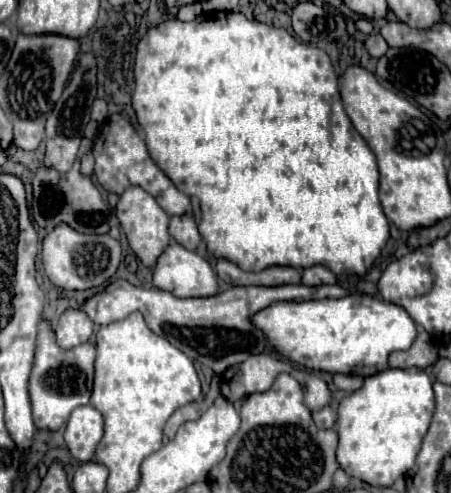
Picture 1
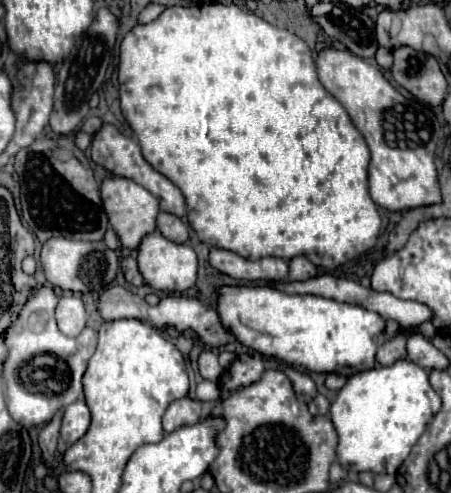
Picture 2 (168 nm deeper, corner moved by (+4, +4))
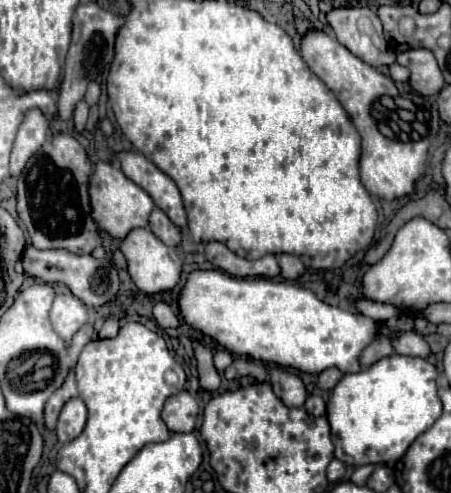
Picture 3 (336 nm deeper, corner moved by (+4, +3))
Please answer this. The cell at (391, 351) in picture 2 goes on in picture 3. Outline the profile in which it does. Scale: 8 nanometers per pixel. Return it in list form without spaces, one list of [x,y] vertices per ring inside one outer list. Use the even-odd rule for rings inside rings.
[[[378,336],[378,338],[362,352],[360,364],[362,364],[362,368],[368,368],[368,366],[372,366],[374,362],[378,362],[380,358],[386,358],[386,356],[390,356],[390,354],[394,354],[394,346],[392,346],[390,338]]]

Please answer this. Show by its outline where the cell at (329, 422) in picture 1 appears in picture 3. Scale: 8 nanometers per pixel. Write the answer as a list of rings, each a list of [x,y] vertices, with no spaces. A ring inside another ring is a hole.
[[[310,396],[304,404],[304,408],[312,414],[312,416],[324,416],[326,414],[326,404],[320,396]]]

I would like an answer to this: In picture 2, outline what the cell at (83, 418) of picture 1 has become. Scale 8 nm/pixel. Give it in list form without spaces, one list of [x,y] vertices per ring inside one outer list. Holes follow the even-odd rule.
[[[78,399],[64,409],[60,437],[66,441],[66,445],[72,445],[88,431],[88,425],[90,425],[88,405],[84,399]]]

